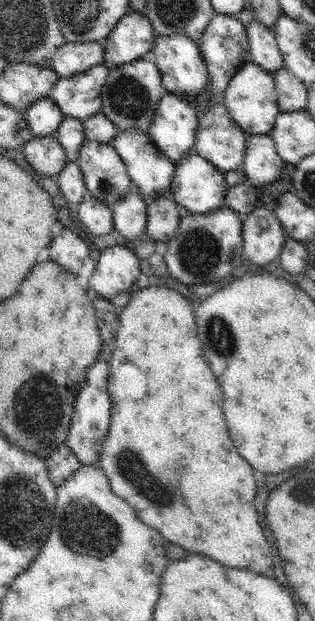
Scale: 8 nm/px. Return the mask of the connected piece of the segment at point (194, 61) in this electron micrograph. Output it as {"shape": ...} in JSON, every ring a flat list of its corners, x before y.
{"shape":[[176,33,170,37,168,35,156,36,150,55,162,73,162,87,167,93,192,95,198,112,208,111,208,107,213,104,214,100,210,99,208,70,196,41,192,41,190,37,182,33]]}

